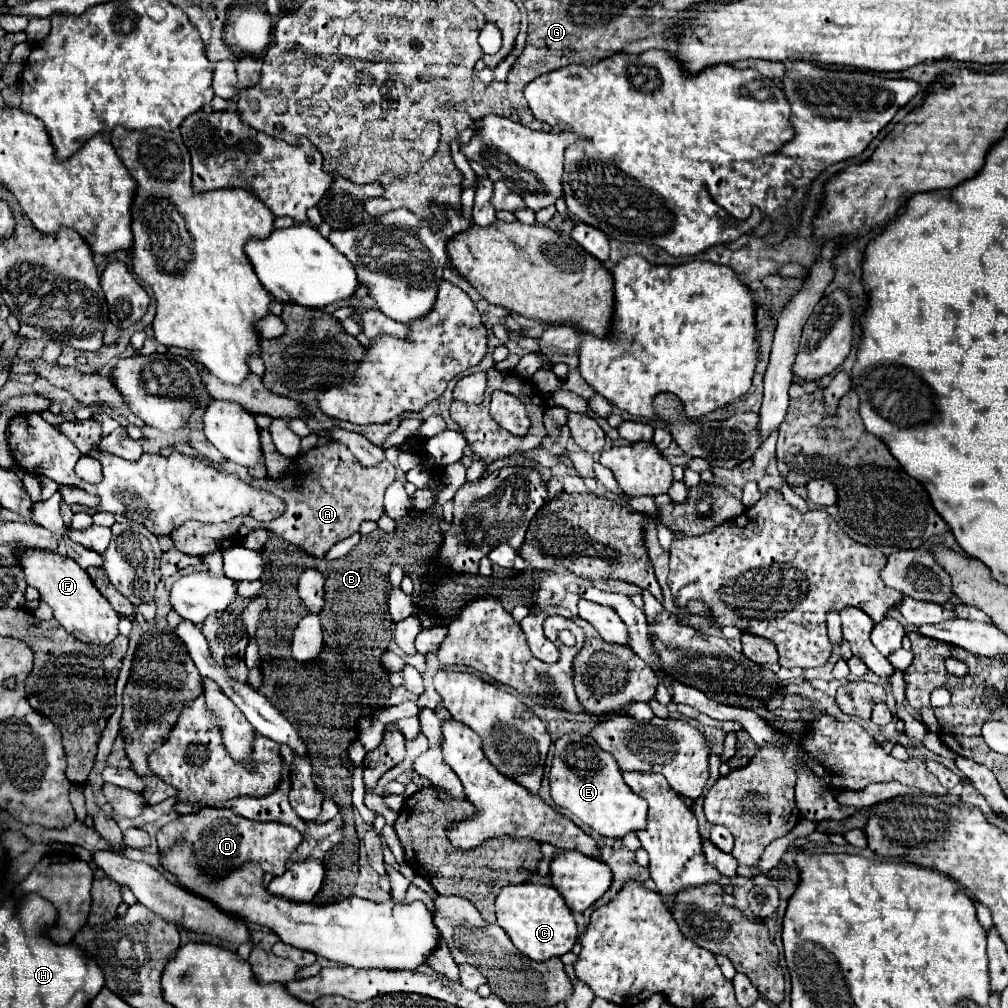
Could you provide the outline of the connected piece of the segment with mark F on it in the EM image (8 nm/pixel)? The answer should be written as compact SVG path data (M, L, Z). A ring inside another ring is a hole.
M18 546L16 556L18 556L18 566L24 572L26 584L34 586L40 592L40 600L52 608L54 618L66 628L66 632L76 636L80 642L96 646L106 646L118 636L120 616L108 604L108 600L104 600L104 596L96 590L88 572L80 568L76 562L72 562L70 556L50 550L24 548L24 546Z

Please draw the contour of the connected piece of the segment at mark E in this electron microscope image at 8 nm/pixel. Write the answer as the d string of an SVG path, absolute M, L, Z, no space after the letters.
M572 732L568 736L570 736L570 740L566 742L566 746L556 748L552 768L550 768L550 790L552 790L554 804L570 810L584 824L592 826L600 836L606 836L606 838L624 838L628 832L642 830L646 824L648 804L644 802L644 798L632 794L632 790L628 790L628 786L622 780L622 772L616 766L616 760L610 754L606 754L604 750L600 750L600 746L596 746L596 742L592 742L590 736L580 736L578 732Z

